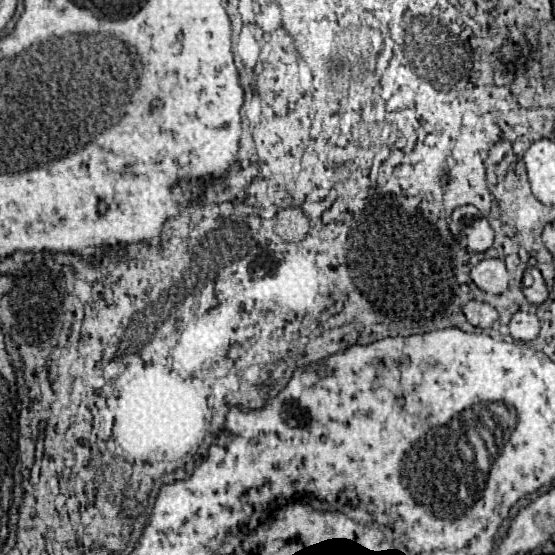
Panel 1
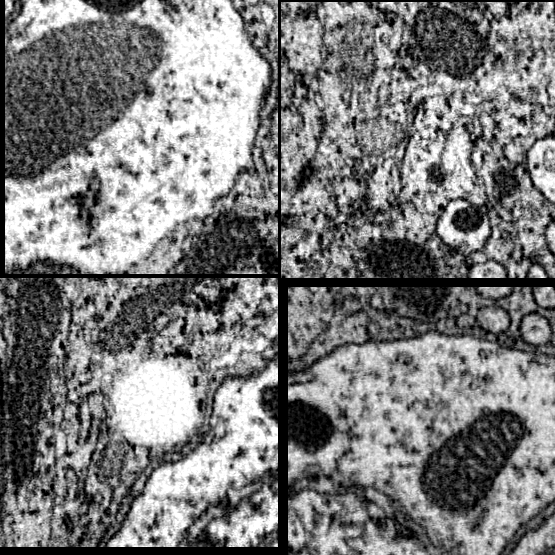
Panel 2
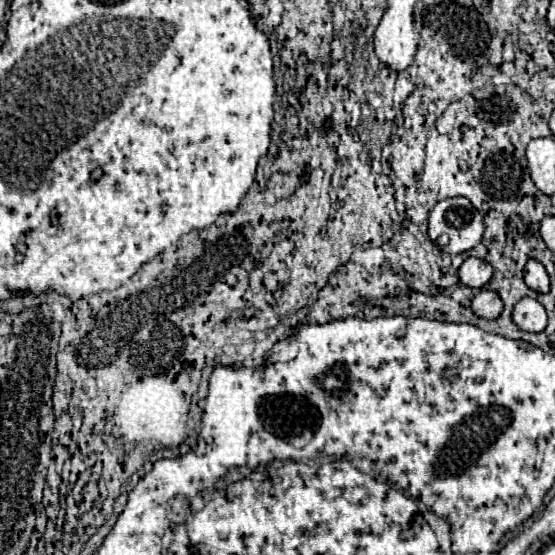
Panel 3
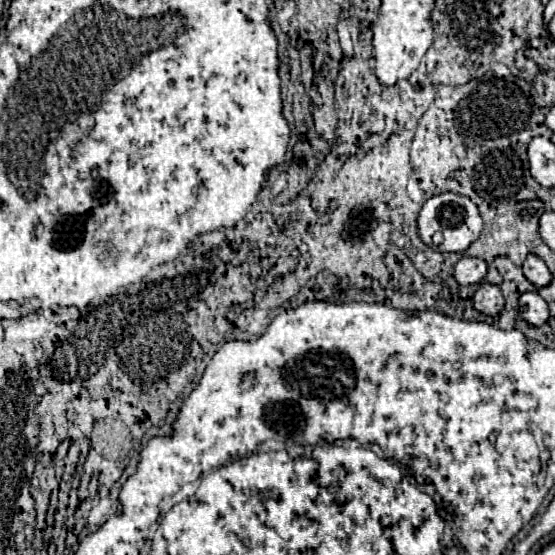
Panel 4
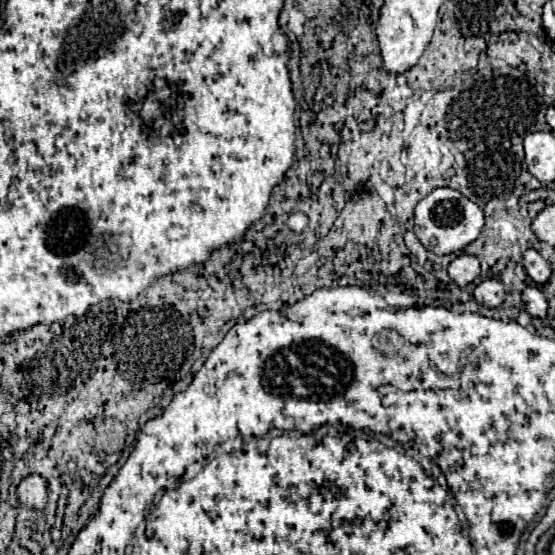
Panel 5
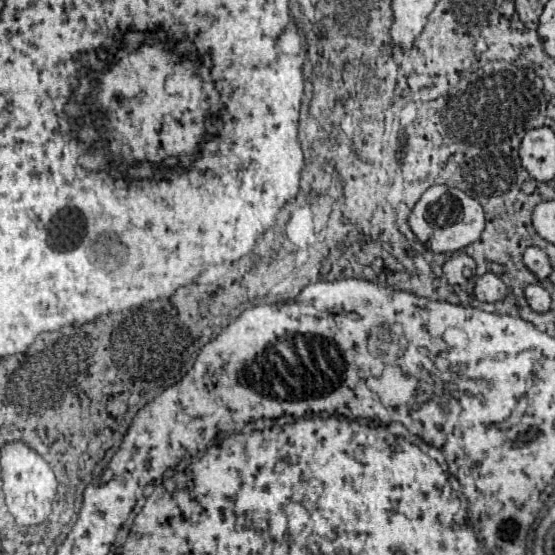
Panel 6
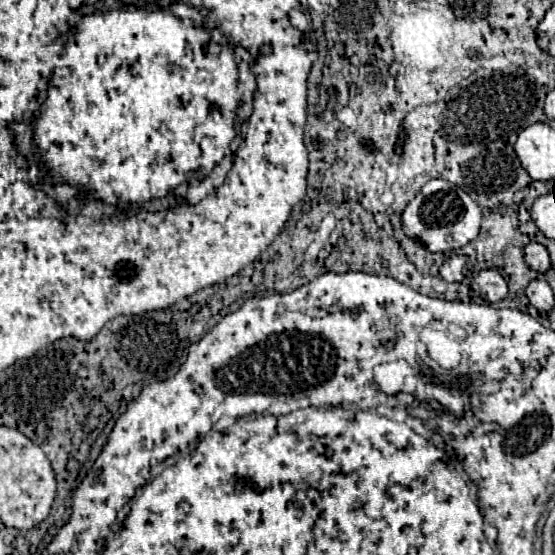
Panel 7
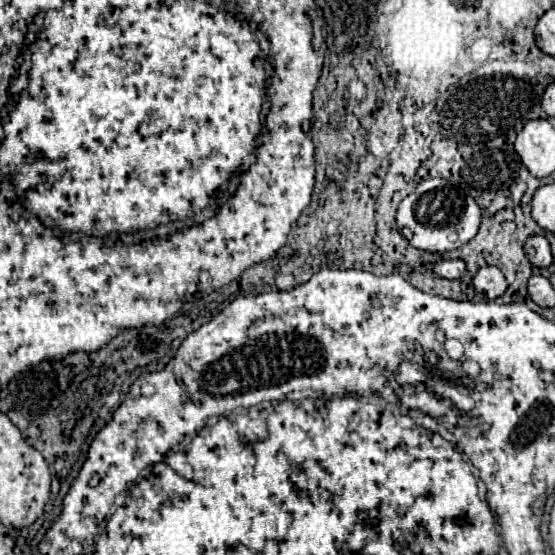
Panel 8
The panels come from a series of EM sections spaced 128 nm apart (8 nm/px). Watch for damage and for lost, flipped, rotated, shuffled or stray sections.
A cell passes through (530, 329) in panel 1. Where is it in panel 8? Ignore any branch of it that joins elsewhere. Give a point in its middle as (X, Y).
(540, 289)

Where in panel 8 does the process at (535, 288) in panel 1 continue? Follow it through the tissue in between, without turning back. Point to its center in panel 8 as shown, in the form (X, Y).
(538, 249)

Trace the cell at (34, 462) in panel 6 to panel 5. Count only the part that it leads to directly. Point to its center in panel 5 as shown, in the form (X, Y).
(33, 491)

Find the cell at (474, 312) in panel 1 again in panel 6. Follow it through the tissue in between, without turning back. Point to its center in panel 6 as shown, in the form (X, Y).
(490, 289)

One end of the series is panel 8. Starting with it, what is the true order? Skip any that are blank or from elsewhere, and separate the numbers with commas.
8, 7, 6, 5, 4, 3, 2, 1

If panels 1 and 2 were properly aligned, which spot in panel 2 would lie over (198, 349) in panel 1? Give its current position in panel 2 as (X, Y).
(198, 340)

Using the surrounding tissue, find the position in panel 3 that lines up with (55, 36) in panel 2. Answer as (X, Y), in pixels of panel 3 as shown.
(50, 40)

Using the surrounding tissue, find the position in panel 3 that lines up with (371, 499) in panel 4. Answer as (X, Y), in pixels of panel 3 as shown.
(371, 499)

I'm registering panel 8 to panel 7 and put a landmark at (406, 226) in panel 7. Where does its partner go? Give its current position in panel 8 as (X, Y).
(406, 226)

